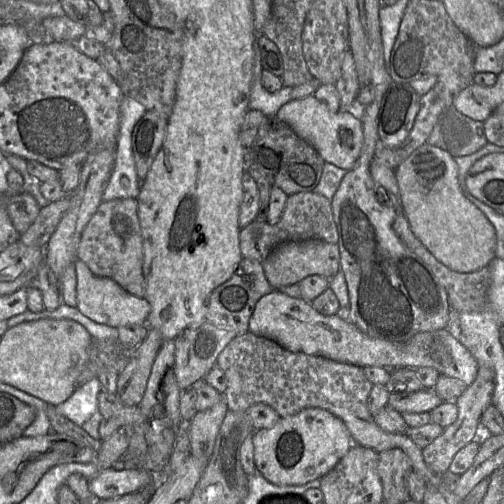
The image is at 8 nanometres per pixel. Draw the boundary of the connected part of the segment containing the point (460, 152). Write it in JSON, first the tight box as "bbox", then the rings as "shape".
{"bbox":[426,105,487,157],"shape":[[[453,105],[442,112],[426,141],[453,157],[470,155],[487,142],[483,122],[462,114]]]}

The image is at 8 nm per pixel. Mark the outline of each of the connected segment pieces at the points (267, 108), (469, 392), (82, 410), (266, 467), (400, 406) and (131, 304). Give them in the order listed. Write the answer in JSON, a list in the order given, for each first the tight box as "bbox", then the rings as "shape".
[{"bbox":[248,38,293,116],"shape":[[[256,38],[254,41],[254,65],[248,107],[250,110],[259,110],[266,116],[275,116],[277,111],[291,100],[293,87],[283,85],[275,93],[266,91],[261,83],[262,70],[261,55]]]},{"bbox":[422,366,495,474],"shape":[[[479,366],[475,381],[465,389],[456,400],[458,407],[457,420],[444,428],[443,433],[430,445],[422,449],[427,466],[437,474],[444,474],[449,470],[450,464],[456,453],[469,442],[478,440],[481,432],[480,420],[483,412],[492,405],[492,397],[495,388],[495,371],[491,366]]]},{"bbox":[55,361,114,426],"shape":[[[96,361],[96,377],[81,385],[63,403],[55,406],[56,412],[78,426],[82,426],[95,412],[99,412],[98,395],[102,385],[98,379],[101,371],[114,370]]]},{"bbox":[254,407,354,486],"shape":[[[317,407],[281,418],[272,428],[254,430],[254,463],[258,472],[278,486],[304,485],[328,474],[354,445],[345,423]]]},{"bbox":[387,389,444,413],"shape":[[[422,389],[412,393],[391,392],[387,406],[403,413],[431,412],[444,401],[434,390]]]},{"bbox":[74,260,151,328],"shape":[[[75,260],[74,264],[77,277],[77,308],[83,315],[97,323],[114,328],[145,324],[151,312],[151,305],[146,298],[140,298],[128,293],[110,278],[94,275],[81,260]]]}]

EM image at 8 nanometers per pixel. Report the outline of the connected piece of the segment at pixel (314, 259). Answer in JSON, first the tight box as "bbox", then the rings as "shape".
{"bbox":[262,239,340,290],"shape":[[[321,239],[288,241],[277,245],[262,262],[262,267],[270,285],[278,290],[299,283],[310,275],[331,278],[340,269],[340,251],[337,243],[328,243]]]}

